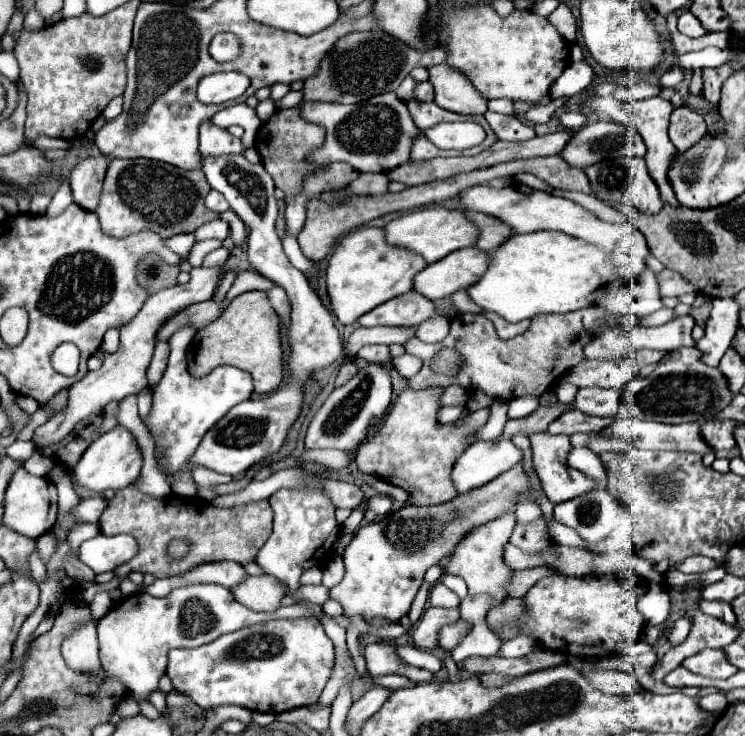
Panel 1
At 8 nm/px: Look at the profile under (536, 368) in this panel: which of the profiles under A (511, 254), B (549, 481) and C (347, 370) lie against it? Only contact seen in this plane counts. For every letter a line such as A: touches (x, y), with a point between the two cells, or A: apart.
A: touches (561, 313)
B: apart
C: apart

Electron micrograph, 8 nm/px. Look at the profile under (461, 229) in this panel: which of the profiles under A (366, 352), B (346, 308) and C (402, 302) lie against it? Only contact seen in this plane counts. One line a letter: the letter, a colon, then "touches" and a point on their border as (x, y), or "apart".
A: apart
B: touches (403, 248)
C: apart

